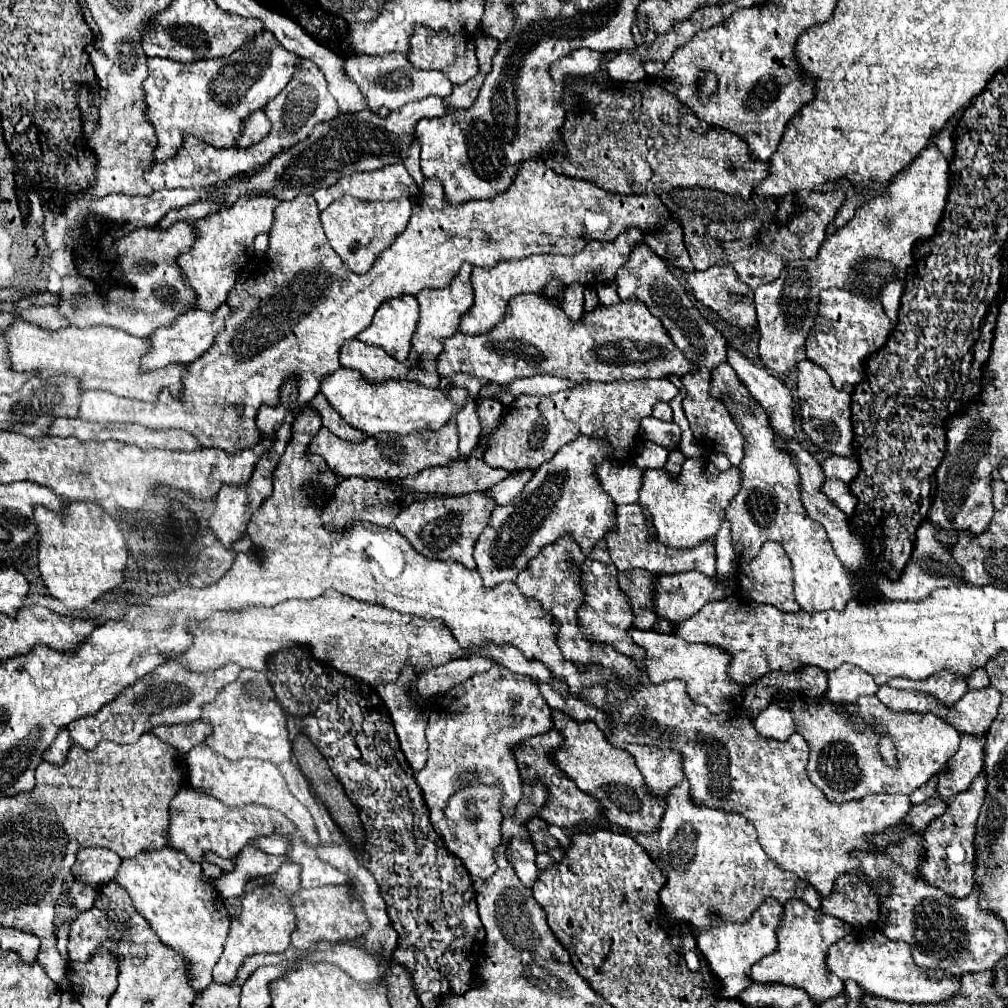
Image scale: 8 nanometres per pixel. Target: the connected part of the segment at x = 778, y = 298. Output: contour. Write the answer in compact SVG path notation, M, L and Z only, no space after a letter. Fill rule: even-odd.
M926 147L904 171L900 171L892 183L886 187L882 195L872 197L866 201L860 209L856 209L856 215L840 227L836 233L828 235L824 245L820 247L818 255L814 259L802 259L786 265L780 273L780 277L768 285L760 285L754 291L754 303L756 303L756 313L758 313L758 331L760 331L760 359L766 365L766 369L788 375L798 369L798 363L806 359L806 339L810 337L810 329L816 323L818 317L818 305L820 297L818 293L828 287L840 287L848 291L858 291L866 293L866 287L862 285L864 273L860 271L864 261L872 259L884 259L898 267L900 273L906 271L906 267L912 263L912 249L916 241L928 239L934 235L936 225L942 217L944 205L948 197L948 161L936 147Z

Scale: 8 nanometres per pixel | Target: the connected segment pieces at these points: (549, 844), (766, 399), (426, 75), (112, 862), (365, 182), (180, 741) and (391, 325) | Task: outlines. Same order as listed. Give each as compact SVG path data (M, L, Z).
M540 817L530 819L528 831L530 831L530 839L538 853L548 853L552 849L560 849L558 841L548 833L548 823L544 823L544 819L540 819Z
M734 347L728 349L728 363L738 373L742 383L748 387L750 395L758 399L758 403L768 413L774 433L780 439L788 439L788 441L796 439L794 399L790 395L790 389L780 379L770 375L766 369L752 365Z
M388 53L388 55L354 55L354 59L346 59L346 73L358 83L362 95L366 95L372 109L388 107L400 109L406 103L420 101L428 95L442 95L448 97L452 93L452 81L446 79L440 71L418 69L414 67L406 55L402 53Z
M82 847L76 855L72 875L86 885L102 887L116 877L120 861L120 855L106 847Z
M394 163L378 171L342 177L334 185L322 187L312 195L318 203L318 209L324 211L334 199L344 195L366 201L392 201L402 197L412 199L418 195L418 187L414 187L414 179L410 179L406 167L402 163Z
M200 719L188 725L160 725L154 731L164 743L170 743L182 753L188 753L194 745L202 743L210 735L210 725Z
M400 295L384 301L372 325L358 335L368 345L382 347L388 355L404 361L410 351L410 339L418 321L418 301L412 295Z

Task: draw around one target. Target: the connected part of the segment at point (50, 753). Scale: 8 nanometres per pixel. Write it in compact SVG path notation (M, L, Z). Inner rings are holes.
M64 727L64 729L60 729L60 733L58 733L58 737L54 739L54 743L44 751L44 761L48 761L48 763L52 763L52 765L62 765L64 761L66 761L66 755L68 755L68 751L70 751L70 745L72 743L72 739L70 739L70 731Z

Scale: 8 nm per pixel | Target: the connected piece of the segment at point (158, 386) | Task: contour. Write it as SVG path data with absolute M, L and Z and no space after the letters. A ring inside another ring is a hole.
M16 319L8 329L4 329L4 339L8 343L10 367L16 373L34 373L38 379L52 377L76 377L78 393L90 389L102 389L118 397L158 403L162 389L168 389L174 399L182 395L182 377L188 373L186 363L172 363L164 369L142 371L140 359L150 353L148 337L134 337L126 331L96 325L96 327L64 327L56 333L48 333L36 325Z

